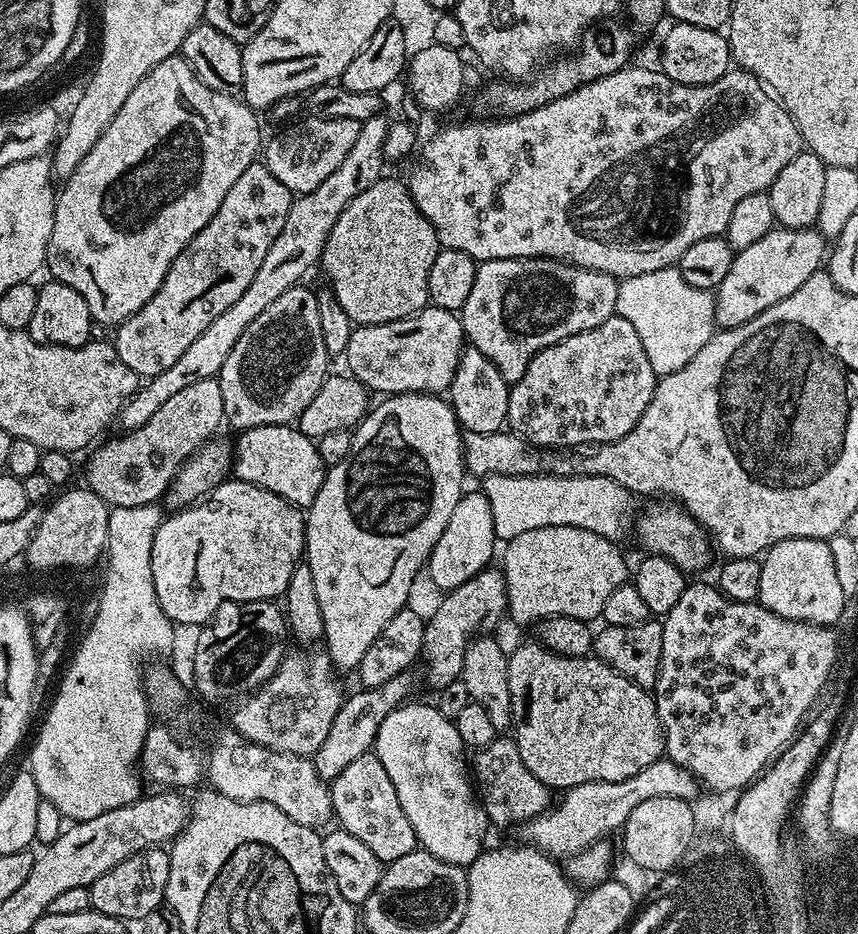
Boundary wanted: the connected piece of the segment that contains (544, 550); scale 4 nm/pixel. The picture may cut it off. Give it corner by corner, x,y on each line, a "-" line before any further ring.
542,526
542,530
526,530
526,534
518,534
518,538
507,541
502,548
502,571
508,587
507,615
510,620
512,616
514,623
532,626
552,616
589,622
595,621
595,616
596,619
603,617
610,594
630,580
630,564
628,568
620,547
617,541
607,540
602,534
594,534
594,530
582,530
578,526

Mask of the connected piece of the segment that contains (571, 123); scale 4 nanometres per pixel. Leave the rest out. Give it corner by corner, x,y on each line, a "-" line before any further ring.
625,66
619,68
614,74
606,74
597,80
588,80
587,82
581,83
584,84
581,88
576,88
573,92
565,91
557,100
552,100
549,104
538,106
534,110
530,110
521,116
492,118
487,121
489,124
483,124
480,120
474,121
473,124
452,124
449,128
442,129
433,140
428,140
425,144
423,141
422,147
418,152
420,165
418,165
409,176
406,176
406,183
408,185
408,193
414,198
418,210
428,219
430,226
434,226
434,230
440,239
441,249
449,248
450,250
458,250
477,262
482,260
509,260
510,258
547,256
550,260
566,260
568,263
576,264
580,268
598,270
602,274
610,274
617,278
637,276
638,274
650,274
650,270
662,270
663,268
673,267
673,265
682,258
682,254
686,254
686,250
690,250
690,246
694,246
694,242
702,242
702,238
710,238
711,236
723,236
726,226
730,226
730,214
734,211
735,204
742,198
747,198
750,194
767,192
768,189
771,188
774,178
778,178
778,174
782,174
782,166
786,166
786,162
793,160
793,158
802,151
800,131
794,122
794,118
790,118
790,114
784,109
779,99
777,99
769,89
765,88
759,78
754,74
743,70
730,70
726,74
722,74
722,78
718,78
714,82
703,84
702,86
690,86
682,82
674,82
674,78
670,78
656,66
652,66
652,68
632,67
633,66

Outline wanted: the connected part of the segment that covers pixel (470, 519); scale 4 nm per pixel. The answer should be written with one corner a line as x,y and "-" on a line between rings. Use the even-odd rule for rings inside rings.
465,491
458,506
454,506
454,514
450,514
450,522
446,522
446,530
442,530
442,538
428,555
426,572
443,590
451,590
462,586
462,582
470,582
478,573
493,563
492,555
498,552
498,541
494,534
494,518
490,515
490,502
486,502
483,491

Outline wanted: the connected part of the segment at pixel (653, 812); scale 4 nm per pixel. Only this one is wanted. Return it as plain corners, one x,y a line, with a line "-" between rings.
649,798
647,802
641,802
634,806
630,818
626,818
622,829
624,836
623,855
629,856
638,866
642,866
645,872
668,872
675,864
679,865
686,854
686,846
690,844
690,838
694,836
694,820
698,817
697,810
692,809
693,805
682,798

